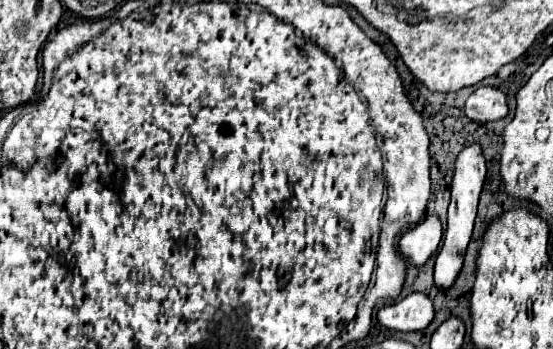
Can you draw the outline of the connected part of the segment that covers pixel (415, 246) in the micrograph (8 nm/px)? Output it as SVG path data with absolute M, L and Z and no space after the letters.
M427 215L421 223L417 223L413 229L409 229L401 241L399 241L399 251L401 255L413 263L413 265L423 265L439 247L441 241L441 221L437 215Z

